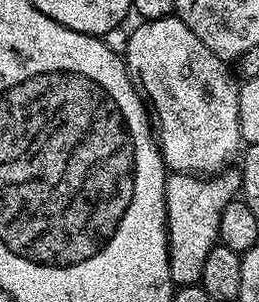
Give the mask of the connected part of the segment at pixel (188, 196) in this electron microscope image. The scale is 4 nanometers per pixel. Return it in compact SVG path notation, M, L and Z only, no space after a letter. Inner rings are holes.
M228 167L218 175L192 175L171 173L165 183L165 211L167 212L167 250L169 275L176 286L197 285L205 258L219 244L221 211L236 200L241 189L241 173Z

